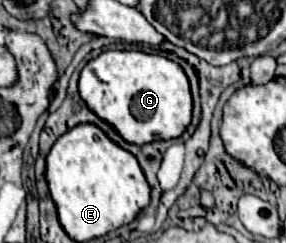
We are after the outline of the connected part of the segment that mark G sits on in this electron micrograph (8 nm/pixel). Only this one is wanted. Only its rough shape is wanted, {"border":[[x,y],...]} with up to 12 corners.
{"border":[[107,50],[81,70],[89,110],[129,144],[191,124],[189,80],[159,54]]}

